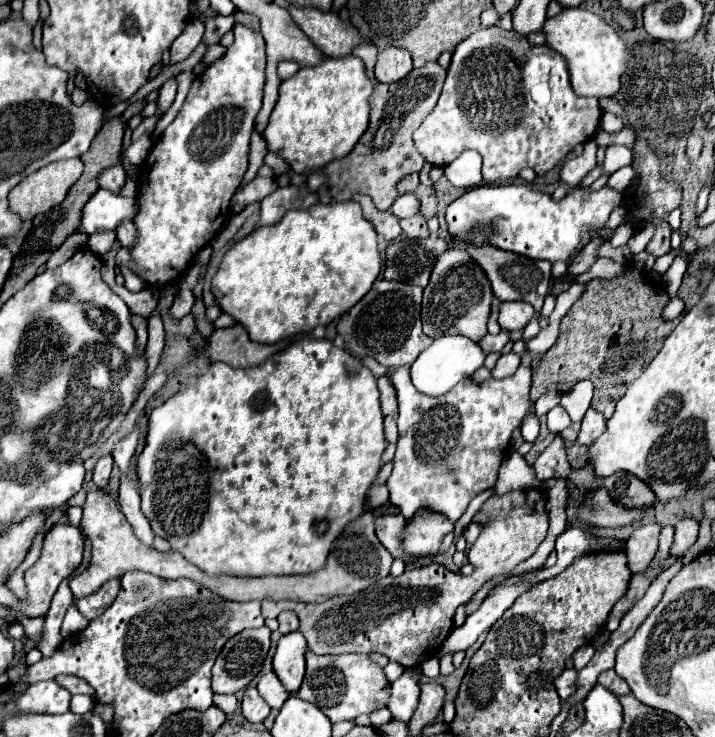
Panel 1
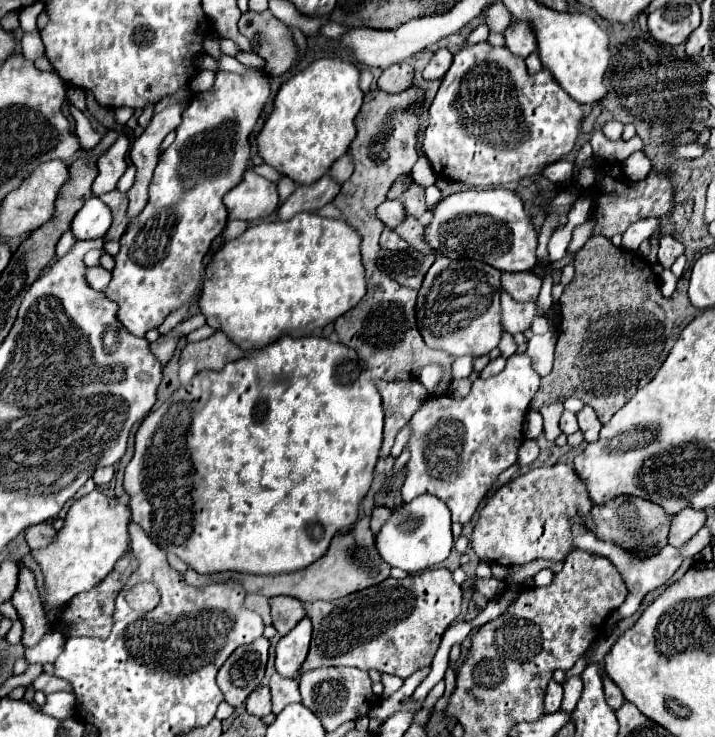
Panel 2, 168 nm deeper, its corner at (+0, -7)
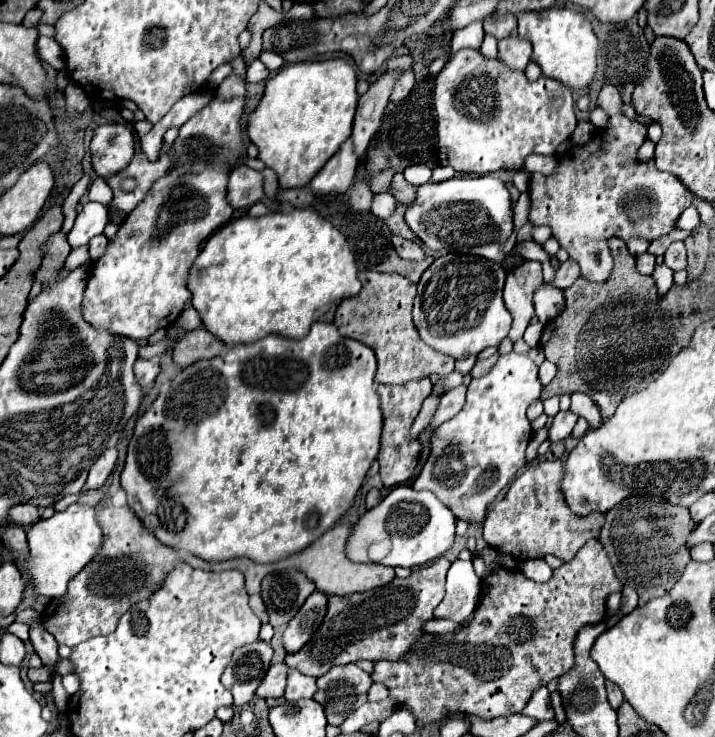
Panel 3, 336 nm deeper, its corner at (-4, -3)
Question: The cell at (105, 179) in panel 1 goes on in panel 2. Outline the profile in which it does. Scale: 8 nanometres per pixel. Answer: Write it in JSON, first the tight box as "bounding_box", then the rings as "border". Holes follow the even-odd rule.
{"bounding_box":[93,135,130,197],"border":[[[119,135],[117,141],[97,159],[97,177],[93,183],[93,193],[99,197],[117,187],[123,171],[127,169],[125,157],[129,151],[130,140],[125,135]]]}

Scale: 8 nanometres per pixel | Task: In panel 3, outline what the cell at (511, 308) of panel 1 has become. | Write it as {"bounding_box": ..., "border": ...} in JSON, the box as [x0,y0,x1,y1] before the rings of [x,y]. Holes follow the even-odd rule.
{"bounding_box":[503,261,543,341],"border":[[[525,261],[507,275],[503,299],[505,299],[505,307],[513,315],[509,339],[519,341],[523,337],[531,317],[535,315],[533,293],[541,283],[543,283],[543,267],[539,261]]]}

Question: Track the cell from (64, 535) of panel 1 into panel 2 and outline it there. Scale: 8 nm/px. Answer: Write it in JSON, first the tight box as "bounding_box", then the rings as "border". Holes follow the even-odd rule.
{"bounding_box":[25,523,55,549],"border":[[[37,523],[37,525],[29,525],[25,529],[25,541],[31,549],[39,549],[45,547],[53,537],[55,537],[55,529],[49,523]]]}

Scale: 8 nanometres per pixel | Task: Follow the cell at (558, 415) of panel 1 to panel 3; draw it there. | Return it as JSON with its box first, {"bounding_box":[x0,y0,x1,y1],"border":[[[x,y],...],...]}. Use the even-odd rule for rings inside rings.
{"bounding_box":[549,411,577,441],"border":[[[559,411],[555,415],[555,419],[553,419],[551,429],[549,429],[549,439],[551,441],[561,441],[561,439],[569,437],[571,431],[573,431],[573,427],[575,427],[575,423],[577,423],[575,413],[571,413],[571,411]]]}

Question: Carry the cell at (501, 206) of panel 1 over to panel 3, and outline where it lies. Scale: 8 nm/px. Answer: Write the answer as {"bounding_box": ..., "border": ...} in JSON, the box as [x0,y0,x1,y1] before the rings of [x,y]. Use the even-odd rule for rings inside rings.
{"bounding_box":[405,177,513,263],"border":[[[453,177],[443,183],[425,183],[417,189],[417,199],[407,209],[405,221],[433,251],[459,251],[497,263],[509,257],[503,247],[513,233],[513,205],[505,183],[497,177]]]}

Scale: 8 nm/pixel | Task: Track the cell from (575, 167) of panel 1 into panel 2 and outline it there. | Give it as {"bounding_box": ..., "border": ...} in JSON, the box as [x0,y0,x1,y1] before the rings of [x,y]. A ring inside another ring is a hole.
{"bounding_box":[541,159,573,185],"border":[[[561,159],[557,163],[551,163],[551,167],[543,167],[541,169],[541,175],[547,177],[551,183],[555,185],[565,185],[571,181],[571,175],[573,175],[573,163]]]}

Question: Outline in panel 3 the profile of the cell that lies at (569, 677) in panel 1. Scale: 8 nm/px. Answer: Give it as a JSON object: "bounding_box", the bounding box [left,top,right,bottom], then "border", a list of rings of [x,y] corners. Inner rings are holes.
{"bounding_box":[523,687,553,721],"border":[[[539,687],[533,697],[529,699],[527,707],[523,709],[523,715],[529,715],[537,721],[545,721],[545,719],[553,719],[553,707],[551,707],[551,697],[549,697],[549,689],[547,687]]]}

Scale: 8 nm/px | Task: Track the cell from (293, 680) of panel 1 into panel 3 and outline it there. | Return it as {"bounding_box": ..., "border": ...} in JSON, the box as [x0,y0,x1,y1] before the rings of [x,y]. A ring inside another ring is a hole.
{"bounding_box":[283,591,327,653],"border":[[[315,591],[311,599],[307,599],[305,605],[299,609],[299,613],[289,621],[283,633],[283,647],[287,653],[295,653],[303,649],[303,645],[315,633],[315,627],[321,625],[325,611],[327,611],[327,595]]]}

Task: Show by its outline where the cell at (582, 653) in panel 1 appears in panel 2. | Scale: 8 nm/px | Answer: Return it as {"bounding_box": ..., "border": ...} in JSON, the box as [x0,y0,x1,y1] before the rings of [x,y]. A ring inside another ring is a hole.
{"bounding_box":[561,677,581,713],"border":[[[571,677],[563,685],[563,689],[565,689],[565,697],[563,697],[563,703],[561,703],[561,711],[563,713],[569,713],[569,711],[573,711],[573,707],[579,701],[579,695],[581,695],[581,679],[579,677]]]}

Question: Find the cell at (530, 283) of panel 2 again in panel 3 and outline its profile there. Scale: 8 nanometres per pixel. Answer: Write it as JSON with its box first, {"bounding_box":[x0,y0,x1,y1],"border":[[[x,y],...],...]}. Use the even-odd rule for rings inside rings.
{"bounding_box":[533,283,565,325],"border":[[[541,283],[541,287],[537,287],[537,291],[533,295],[533,303],[535,303],[535,313],[537,313],[539,321],[545,325],[547,321],[555,319],[563,311],[563,307],[565,307],[563,291],[549,283]]]}

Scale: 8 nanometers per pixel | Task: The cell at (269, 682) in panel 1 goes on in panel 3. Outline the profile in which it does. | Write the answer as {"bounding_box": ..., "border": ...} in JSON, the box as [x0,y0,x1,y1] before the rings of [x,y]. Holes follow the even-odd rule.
{"bounding_box":[285,669,317,701],"border":[[[289,669],[287,675],[287,689],[285,689],[285,699],[287,701],[299,701],[299,699],[307,699],[313,697],[313,693],[317,691],[315,679],[307,677],[295,669]]]}

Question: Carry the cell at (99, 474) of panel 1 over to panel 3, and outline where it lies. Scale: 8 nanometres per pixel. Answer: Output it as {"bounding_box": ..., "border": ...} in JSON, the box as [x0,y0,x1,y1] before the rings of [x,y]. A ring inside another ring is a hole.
{"bounding_box":[85,449,117,491],"border":[[[107,449],[103,451],[103,455],[95,461],[95,465],[89,469],[89,477],[87,477],[87,483],[85,483],[85,489],[87,491],[95,491],[95,489],[101,489],[105,485],[105,481],[109,479],[113,467],[115,467],[115,461],[117,461],[117,449]]]}

